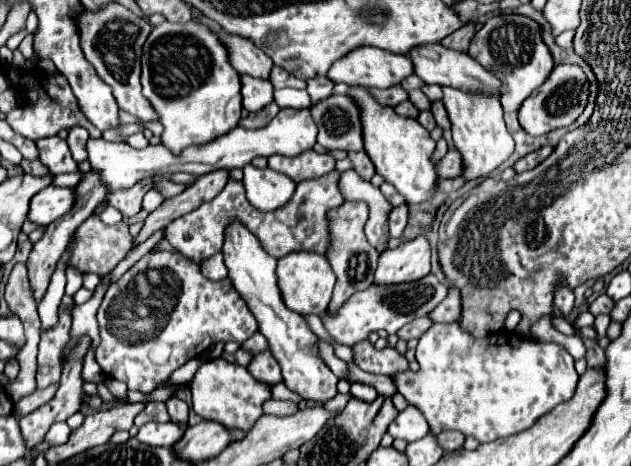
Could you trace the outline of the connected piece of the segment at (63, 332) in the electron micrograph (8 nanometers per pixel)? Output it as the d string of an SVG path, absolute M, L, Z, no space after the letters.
M60 308L60 322L52 330L42 332L40 346L38 346L38 370L36 370L36 382L38 388L46 388L60 380L62 362L60 354L64 344L70 340L70 310Z

